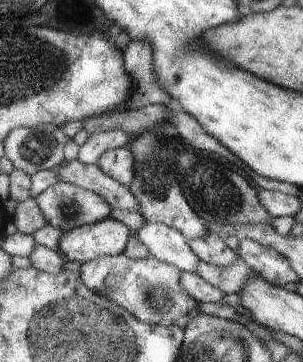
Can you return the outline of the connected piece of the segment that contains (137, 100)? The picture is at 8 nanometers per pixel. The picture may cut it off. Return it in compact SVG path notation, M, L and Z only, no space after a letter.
M130 41L124 51L123 65L135 79L135 89L121 109L137 110L148 104L166 105L172 98L156 81L151 66L152 51L144 41Z

